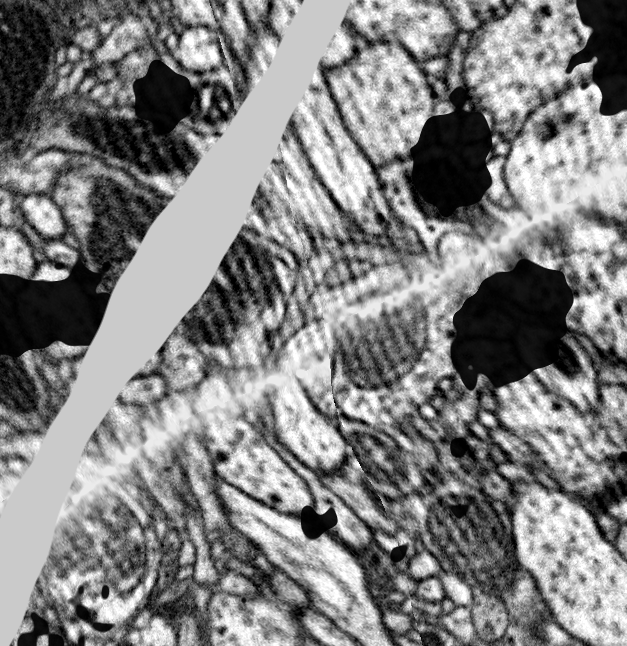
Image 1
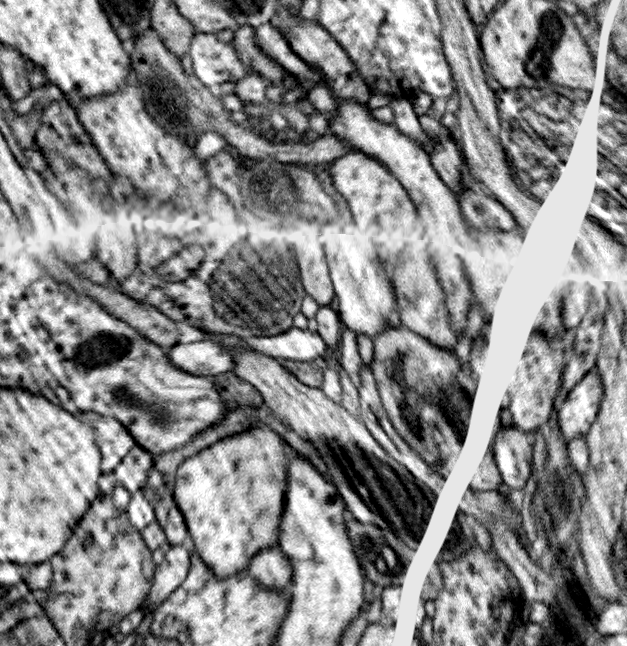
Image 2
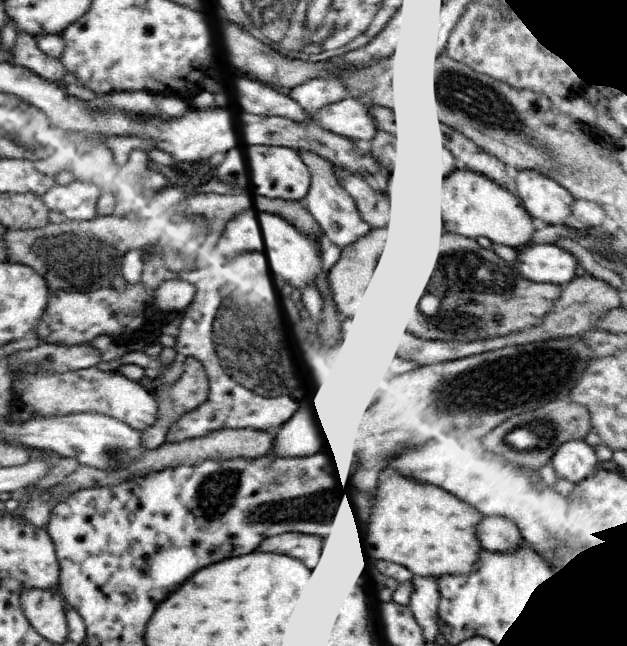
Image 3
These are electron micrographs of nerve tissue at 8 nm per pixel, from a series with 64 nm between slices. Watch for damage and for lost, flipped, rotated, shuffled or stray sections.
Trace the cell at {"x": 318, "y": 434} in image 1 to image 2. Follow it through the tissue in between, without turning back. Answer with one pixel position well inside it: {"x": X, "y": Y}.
{"x": 365, "y": 294}

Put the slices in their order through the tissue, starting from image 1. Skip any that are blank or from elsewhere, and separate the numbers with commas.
1, 3, 2

